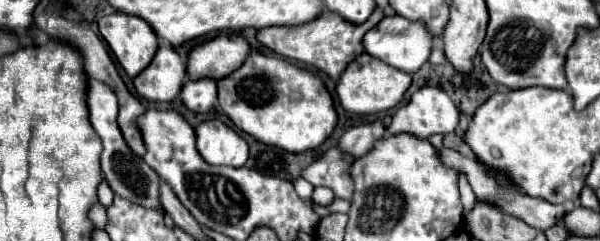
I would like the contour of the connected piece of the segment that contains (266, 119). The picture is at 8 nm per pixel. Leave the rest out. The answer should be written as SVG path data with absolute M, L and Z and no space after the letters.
M250 52L236 72L218 80L218 104L240 130L288 152L316 150L338 124L334 100L316 72L260 52Z

